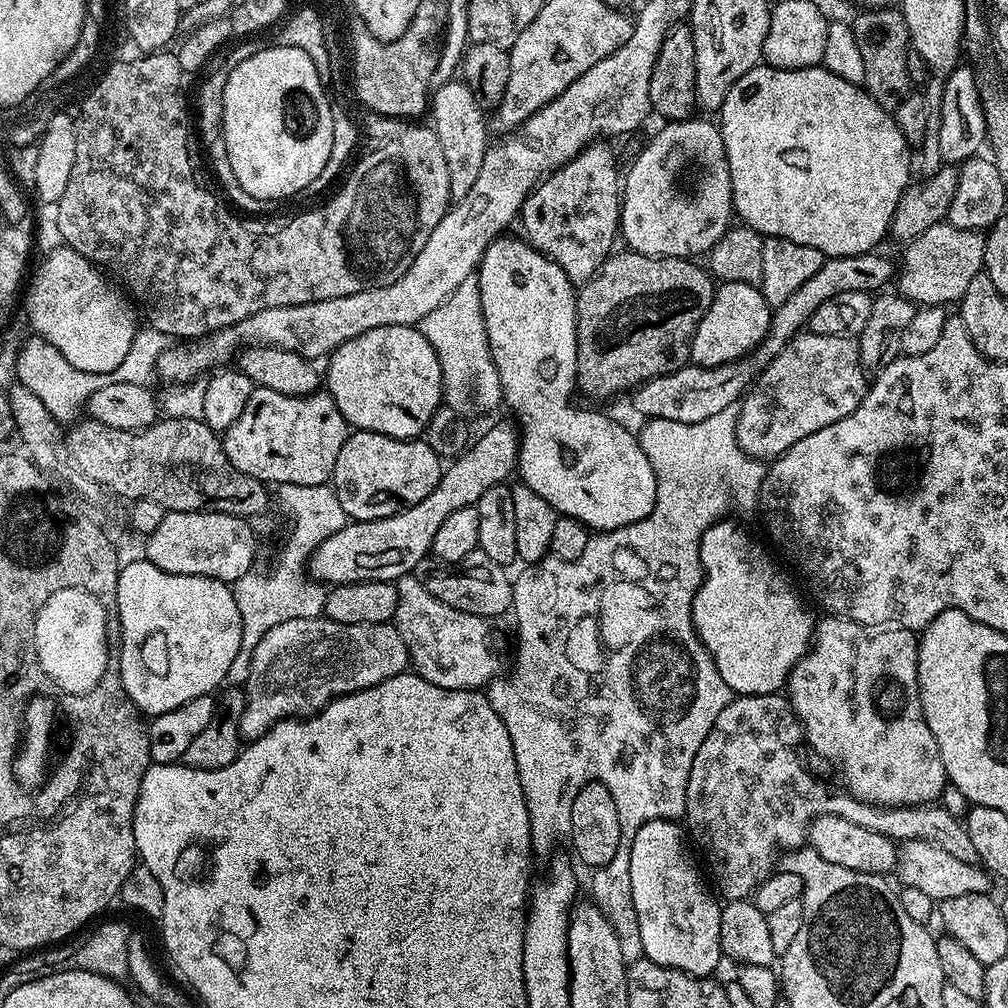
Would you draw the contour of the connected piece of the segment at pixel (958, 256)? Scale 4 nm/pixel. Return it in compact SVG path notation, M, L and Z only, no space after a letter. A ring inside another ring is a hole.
M941 222L930 226L918 238L907 241L904 261L898 264L898 291L917 306L955 305L966 294L966 286L979 272L984 271L984 236L977 230L962 230L958 226Z

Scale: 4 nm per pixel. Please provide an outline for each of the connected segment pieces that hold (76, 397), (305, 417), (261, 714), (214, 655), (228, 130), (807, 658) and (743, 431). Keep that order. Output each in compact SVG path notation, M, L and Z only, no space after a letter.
M35 334L29 335L20 347L15 379L36 394L49 414L59 422L75 421L85 411L90 394L94 394L94 390L98 390L106 382L105 377L70 366L70 362L62 358L58 346L50 346L50 342Z
M253 387L242 414L238 414L238 420L222 434L222 443L226 458L230 458L232 465L242 470L242 474L250 474L272 486L286 483L314 486L329 483L334 462L338 462L338 450L342 450L349 435L350 425L327 391L317 390L308 396L287 396L278 394L278 390Z
M314 617L282 622L258 642L250 658L249 678L242 685L241 737L251 742L280 720L312 716L339 696L394 678L409 664L406 642L391 623L343 624Z
M147 558L132 560L121 567L118 574L118 590L114 607L120 615L120 657L118 663L121 668L122 682L126 686L126 694L135 702L137 708L145 717L161 716L170 710L178 710L186 702L190 702L199 696L207 696L215 693L217 689L228 679L228 671L233 665L234 658L239 656L239 646L242 643L242 619L238 612L237 603L231 587L223 580L211 580L208 576L183 576L182 574L170 574L166 570L158 570L158 566L151 564Z
M292 42L276 44L273 48L257 47L250 58L238 62L228 71L222 94L226 154L234 170L234 178L238 178L238 186L242 186L242 190L246 190L246 194L255 200L284 200L321 179L323 168L330 158L331 146L334 145L334 121L331 117L334 104L328 101L320 83L322 77L310 56Z
M831 614L823 617L825 620L815 625L812 643L808 653L794 666L788 675L786 685L786 699L804 729L804 740L824 760L832 764L840 764L840 776L845 780L846 791L867 804L877 804L879 808L915 808L917 804L931 804L939 801L944 795L944 788L948 784L946 766L942 762L942 754L938 750L938 742L934 742L934 734L930 734L930 726L926 726L926 718L922 714L920 701L920 683L918 682L918 636L911 628L897 628L884 626L873 630L869 625L859 624L853 620L845 620L843 616Z
M804 330L757 375L754 387L739 401L736 441L747 456L771 462L806 434L846 418L870 387L860 362L860 346L850 336L823 336Z

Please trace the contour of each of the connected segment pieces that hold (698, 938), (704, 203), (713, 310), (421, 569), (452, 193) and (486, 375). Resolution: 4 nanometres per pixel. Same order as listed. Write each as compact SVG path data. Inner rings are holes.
M648 820L628 845L638 934L642 934L644 956L658 962L658 966L689 972L692 976L711 977L722 961L722 904L700 881L700 872L692 865L692 856L680 837L680 826L671 820Z
M689 118L665 123L664 129L641 150L622 180L620 230L629 249L643 256L703 257L734 220L726 146L715 123Z
M746 282L721 283L710 302L710 310L702 314L692 335L691 363L702 368L713 368L743 360L763 342L772 321L772 313L773 309L757 285Z
M479 550L466 554L458 562L446 562L435 558L425 558L418 562L414 574L438 602L446 602L454 610L462 610L466 614L493 618L506 613L512 607L512 580L507 576L505 565L494 562Z
M456 80L442 85L438 90L436 88L430 96L430 114L432 112L430 124L446 158L446 170L450 178L449 197L453 201L466 198L466 194L470 194L470 186L474 186L478 170L482 170L484 155L488 153L490 147L488 130L484 126L485 109L480 107L467 84Z
M475 275L468 276L462 286L458 286L458 290L454 290L454 294L450 294L442 306L438 306L438 310L430 310L430 314L420 320L418 327L426 342L434 346L438 356L444 387L443 403L447 407L461 414L468 414L471 408L488 412L491 408L501 407L500 379L484 329L480 281Z

